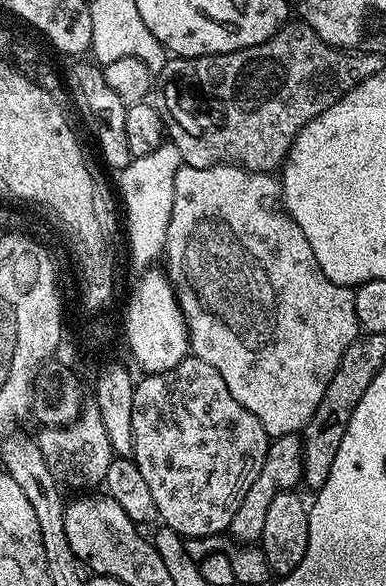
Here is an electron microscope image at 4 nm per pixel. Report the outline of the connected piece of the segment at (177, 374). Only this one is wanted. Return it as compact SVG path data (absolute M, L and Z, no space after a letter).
M188 356L173 368L160 374L140 377L133 392L134 462L149 484L162 525L168 526L184 540L210 540L214 534L227 532L230 521L237 516L245 494L261 473L269 445L269 435L245 408L233 397L233 392L221 380L221 372L205 360Z

